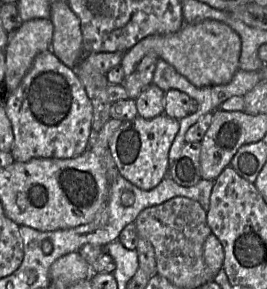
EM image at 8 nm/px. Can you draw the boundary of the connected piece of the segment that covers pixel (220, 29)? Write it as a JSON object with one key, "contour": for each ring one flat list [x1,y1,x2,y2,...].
{"contour":[[207,19,197,23,184,24,172,34,150,35,122,55,120,66,125,77,136,69,142,58,155,53,196,87,228,84,239,70,241,39,230,26,217,20]]}

